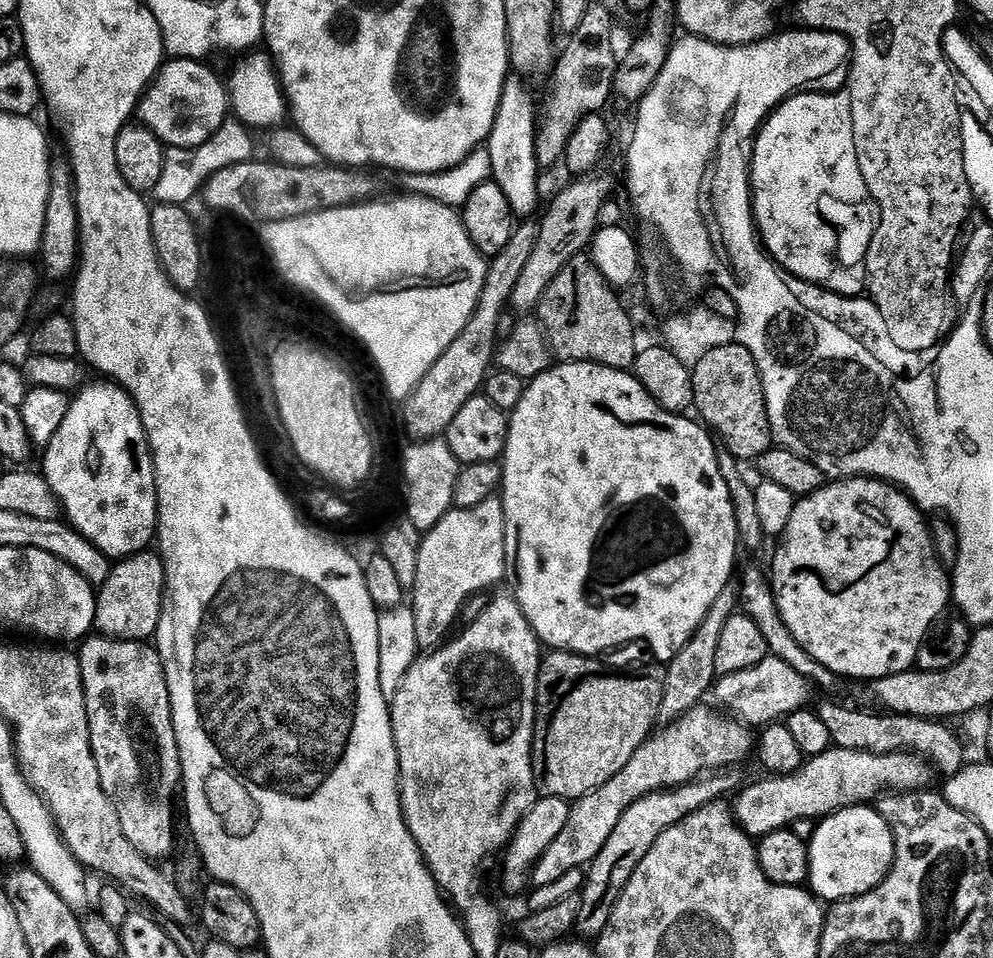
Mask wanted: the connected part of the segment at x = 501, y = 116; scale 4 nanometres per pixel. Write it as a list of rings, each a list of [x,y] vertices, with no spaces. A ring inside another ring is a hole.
[[[509,78],[504,82],[504,93],[500,99],[500,109],[488,135],[486,147],[492,163],[492,180],[502,186],[513,213],[520,218],[528,218],[540,200],[540,175],[542,169],[536,161],[536,134],[538,131],[538,106],[530,93],[524,89],[525,81]]]

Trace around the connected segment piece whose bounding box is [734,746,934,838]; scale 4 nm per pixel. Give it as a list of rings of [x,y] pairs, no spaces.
[[[831,747],[826,754],[818,754],[805,759],[804,765],[789,776],[769,775],[768,780],[756,780],[749,788],[740,792],[740,797],[734,803],[734,815],[740,829],[747,836],[759,838],[766,834],[774,834],[783,828],[791,829],[794,822],[799,820],[821,821],[826,816],[832,816],[843,808],[855,808],[867,805],[885,794],[903,794],[906,792],[923,792],[934,776],[934,768],[923,756],[914,752],[891,752],[890,754],[866,754],[862,750],[846,750]]]

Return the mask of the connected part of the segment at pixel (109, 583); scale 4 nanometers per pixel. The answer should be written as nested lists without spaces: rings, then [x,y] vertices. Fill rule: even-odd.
[[[145,550],[113,563],[106,582],[96,592],[95,631],[110,640],[151,641],[164,609],[165,591],[164,562],[155,551]]]

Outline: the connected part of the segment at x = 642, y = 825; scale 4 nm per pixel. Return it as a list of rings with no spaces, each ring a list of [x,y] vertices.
[[[701,778],[693,780],[691,784],[684,784],[680,788],[655,792],[646,798],[638,798],[638,802],[634,802],[634,806],[630,806],[630,810],[626,810],[622,818],[618,818],[618,826],[614,826],[614,834],[606,838],[606,846],[598,850],[598,858],[594,858],[586,869],[584,887],[578,893],[580,909],[575,926],[577,933],[581,932],[584,936],[598,938],[602,930],[606,930],[612,908],[618,902],[626,882],[630,882],[634,870],[638,870],[638,862],[646,858],[650,846],[654,846],[656,839],[666,830],[670,830],[670,826],[682,822],[682,818],[694,814],[702,806],[719,801],[723,797],[720,795],[727,790],[728,784],[724,780],[716,779],[720,778]]]

